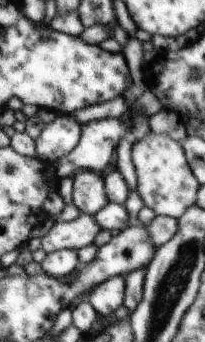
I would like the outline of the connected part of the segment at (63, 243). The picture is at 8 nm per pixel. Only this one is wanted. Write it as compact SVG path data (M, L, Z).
M82 214L74 221L56 220L54 226L42 237L42 250L46 254L59 250L74 249L91 245L102 229L92 215Z

